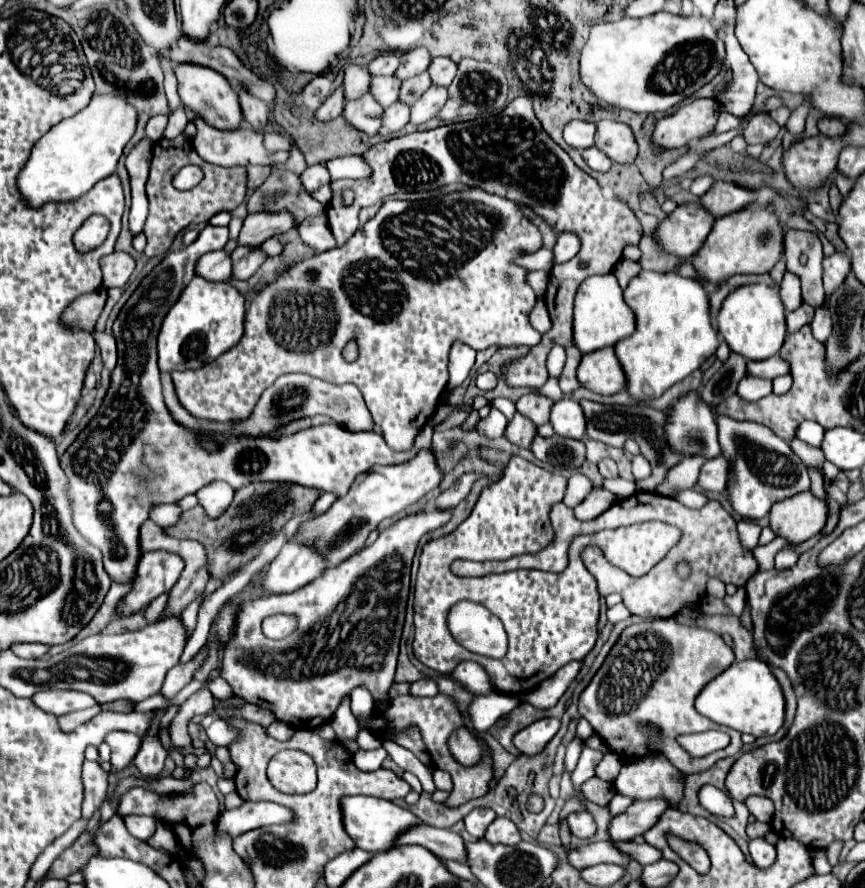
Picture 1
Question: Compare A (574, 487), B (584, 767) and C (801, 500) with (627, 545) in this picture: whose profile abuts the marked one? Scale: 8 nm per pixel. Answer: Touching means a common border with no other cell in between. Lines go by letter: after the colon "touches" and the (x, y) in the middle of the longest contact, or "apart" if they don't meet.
A: touches (566, 489)
B: apart
C: apart

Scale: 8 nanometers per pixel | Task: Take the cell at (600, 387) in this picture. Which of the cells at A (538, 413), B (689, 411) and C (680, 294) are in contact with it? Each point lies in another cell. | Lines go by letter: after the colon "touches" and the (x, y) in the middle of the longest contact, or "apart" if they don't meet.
A: apart
B: apart
C: touches (622, 366)

